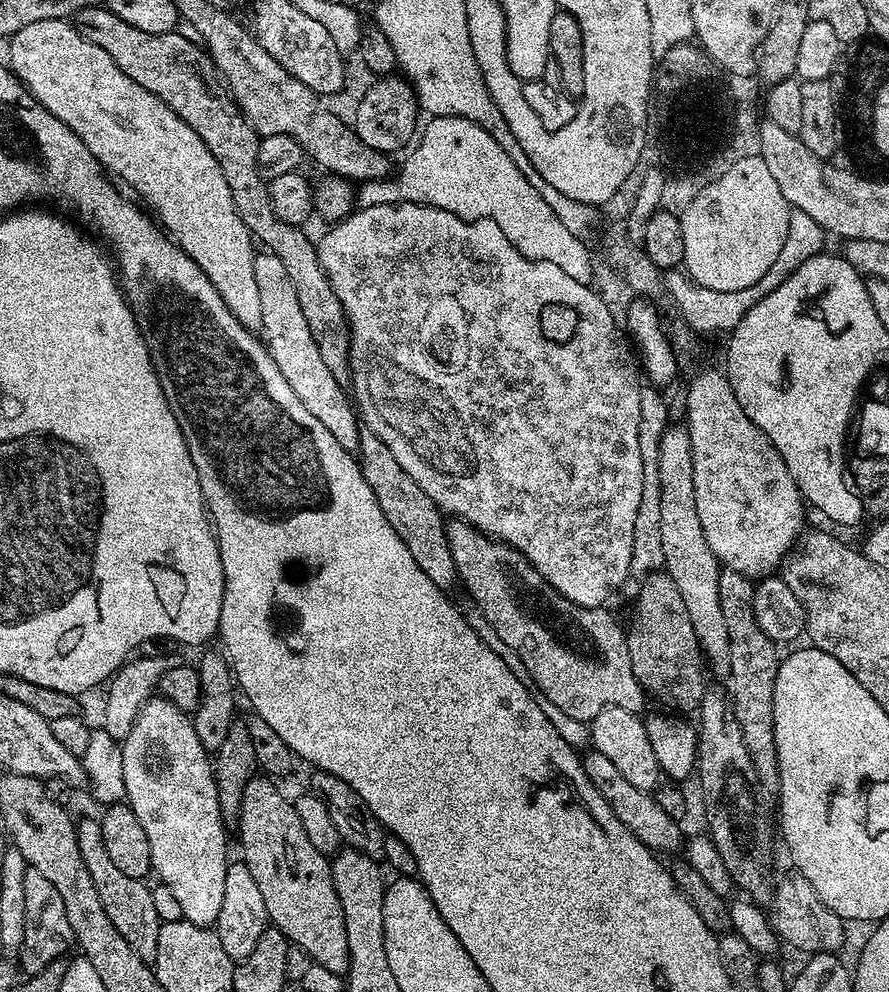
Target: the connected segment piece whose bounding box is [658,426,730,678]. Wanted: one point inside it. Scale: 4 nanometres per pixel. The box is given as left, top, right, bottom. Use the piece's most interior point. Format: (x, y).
(688, 560)

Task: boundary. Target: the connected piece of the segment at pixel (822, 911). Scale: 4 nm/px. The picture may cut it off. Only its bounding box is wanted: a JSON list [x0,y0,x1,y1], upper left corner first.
[770,870,845,954]

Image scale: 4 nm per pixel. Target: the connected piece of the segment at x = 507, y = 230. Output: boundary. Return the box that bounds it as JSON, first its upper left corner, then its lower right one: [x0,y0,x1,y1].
[358,116,585,278]

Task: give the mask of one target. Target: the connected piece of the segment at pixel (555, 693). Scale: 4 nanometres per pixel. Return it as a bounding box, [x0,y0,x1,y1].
[444,518,646,722]

